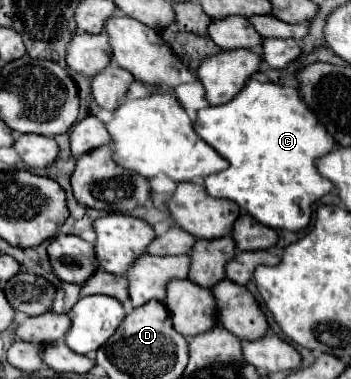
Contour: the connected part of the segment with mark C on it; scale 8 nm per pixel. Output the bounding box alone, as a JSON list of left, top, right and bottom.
[193,79,335,229]

